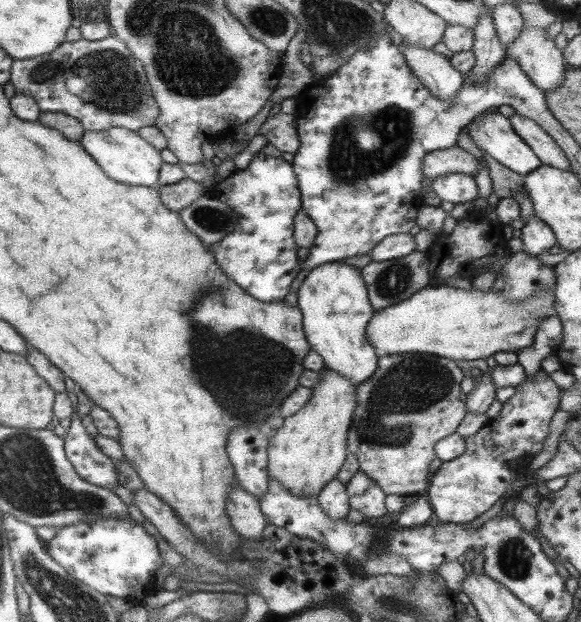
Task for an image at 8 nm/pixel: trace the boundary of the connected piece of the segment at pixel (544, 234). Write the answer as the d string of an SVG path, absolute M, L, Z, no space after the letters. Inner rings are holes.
M534 214L523 220L519 239L522 242L523 251L531 256L538 255L552 245L556 245L552 230Z

